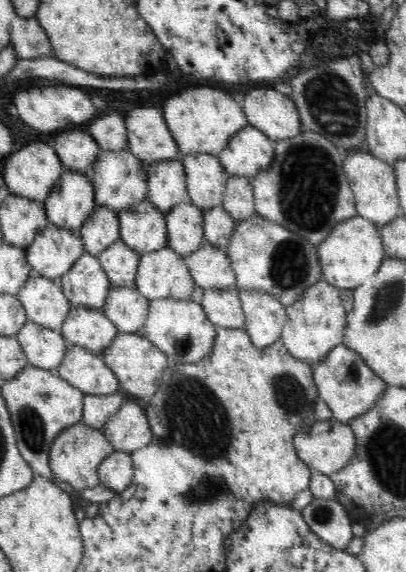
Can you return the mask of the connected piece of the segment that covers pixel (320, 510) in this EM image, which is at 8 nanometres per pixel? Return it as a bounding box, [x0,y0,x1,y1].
[301,498,354,550]

